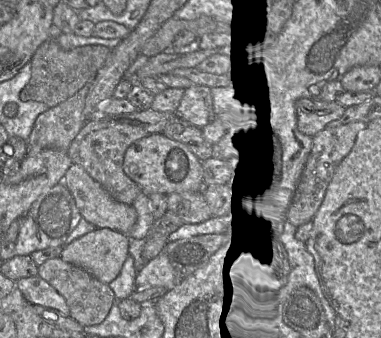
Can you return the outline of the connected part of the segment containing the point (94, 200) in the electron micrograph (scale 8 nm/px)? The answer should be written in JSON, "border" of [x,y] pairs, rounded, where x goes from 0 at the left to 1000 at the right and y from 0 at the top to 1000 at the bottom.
{"border":[[[189,485],[176,503],[163,541],[194,583],[218,645],[252,675],[283,675],[333,695],[357,660],[357,621],[344,607],[304,595],[215,491]]]}

